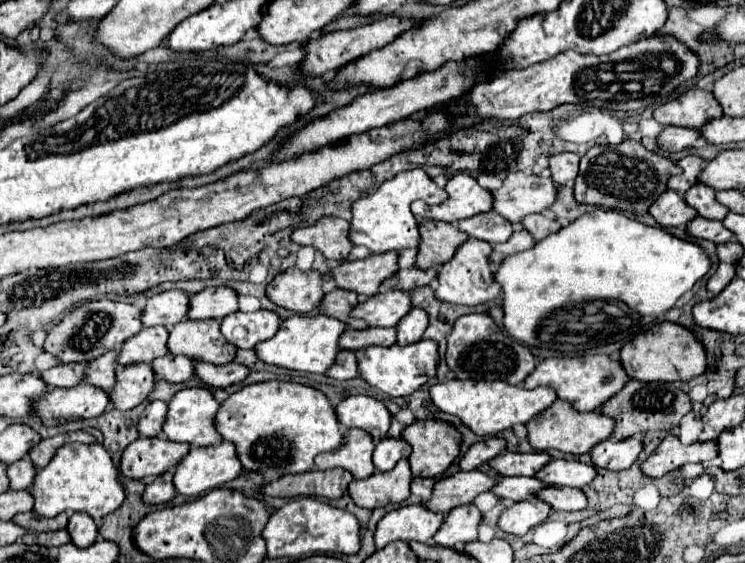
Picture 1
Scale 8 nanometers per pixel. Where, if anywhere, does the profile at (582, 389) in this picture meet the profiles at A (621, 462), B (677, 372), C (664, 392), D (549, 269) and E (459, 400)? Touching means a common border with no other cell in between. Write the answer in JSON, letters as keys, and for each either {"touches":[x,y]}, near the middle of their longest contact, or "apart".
{"A":"apart","B":{"touches":[624,367]},"C":{"touches":[616,393]},"D":{"touches":[579,354]},"E":{"touches":[540,386]}}

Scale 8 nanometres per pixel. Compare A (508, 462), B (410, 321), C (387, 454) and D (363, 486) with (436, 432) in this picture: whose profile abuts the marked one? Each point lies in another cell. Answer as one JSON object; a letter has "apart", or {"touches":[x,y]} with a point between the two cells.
{"A":"apart","B":"apart","C":{"touches":[409,444]},"D":{"touches":[410,467]}}

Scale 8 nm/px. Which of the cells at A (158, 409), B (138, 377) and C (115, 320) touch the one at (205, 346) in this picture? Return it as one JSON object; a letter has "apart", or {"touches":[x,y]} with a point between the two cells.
{"A":"apart","B":"apart","C":"apart"}

